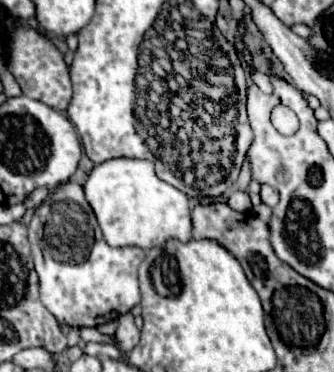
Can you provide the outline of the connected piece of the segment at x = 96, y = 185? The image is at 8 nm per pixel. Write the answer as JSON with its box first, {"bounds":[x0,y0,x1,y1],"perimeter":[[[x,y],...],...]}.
{"bounds":[84,158,192,250],"perimeter":[[[110,158],[94,164],[84,184],[84,194],[92,206],[106,242],[118,246],[140,246],[144,250],[164,244],[168,238],[188,242],[192,238],[188,196],[154,174],[148,160]]]}

